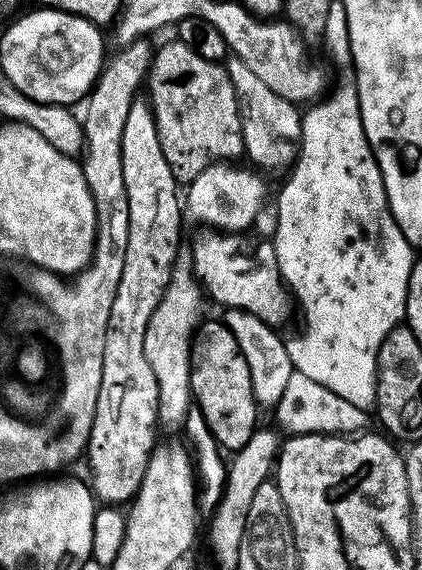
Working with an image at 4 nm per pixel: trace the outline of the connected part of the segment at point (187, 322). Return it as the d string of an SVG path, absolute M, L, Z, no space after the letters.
M185 258L179 259L170 274L170 281L160 298L158 309L148 322L144 338L144 354L154 371L159 388L158 420L161 425L181 425L192 403L190 346L193 344L195 331L203 319L202 300L204 301L204 292L192 271L191 261Z

